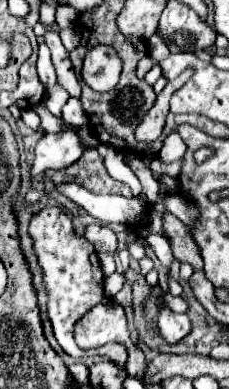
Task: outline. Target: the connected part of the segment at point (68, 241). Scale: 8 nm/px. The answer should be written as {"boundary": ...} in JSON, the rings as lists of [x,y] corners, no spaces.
{"boundary":[[[42,207],[30,219],[28,235],[32,237],[34,253],[38,257],[40,269],[42,269],[42,281],[44,281],[46,293],[48,293],[46,311],[48,311],[48,319],[52,323],[54,337],[60,343],[60,347],[74,359],[80,359],[80,355],[86,355],[86,357],[100,355],[100,357],[108,357],[110,361],[124,367],[128,353],[122,344],[107,343],[105,347],[80,351],[80,347],[74,343],[76,322],[90,310],[90,307],[94,307],[94,303],[104,299],[104,289],[102,289],[104,273],[100,269],[100,261],[94,251],[94,245],[74,233],[72,219],[60,207]]]}

